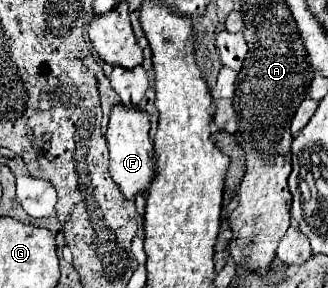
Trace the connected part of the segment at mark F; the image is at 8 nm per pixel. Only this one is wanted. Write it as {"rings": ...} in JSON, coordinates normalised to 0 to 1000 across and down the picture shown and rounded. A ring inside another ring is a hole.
{"rings":[[[345,365],[326,434],[326,503],[332,503],[332,594],[345,628],[369,649],[387,691],[405,691],[418,670],[442,670],[466,622],[466,497],[454,483],[454,392],[424,372]]]}

